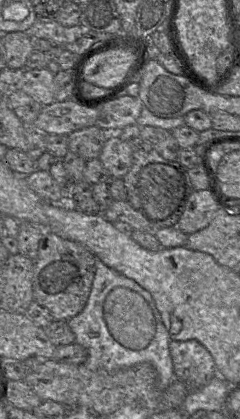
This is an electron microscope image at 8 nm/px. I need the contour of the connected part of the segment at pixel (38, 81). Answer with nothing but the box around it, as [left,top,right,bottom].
[18,68,55,106]

